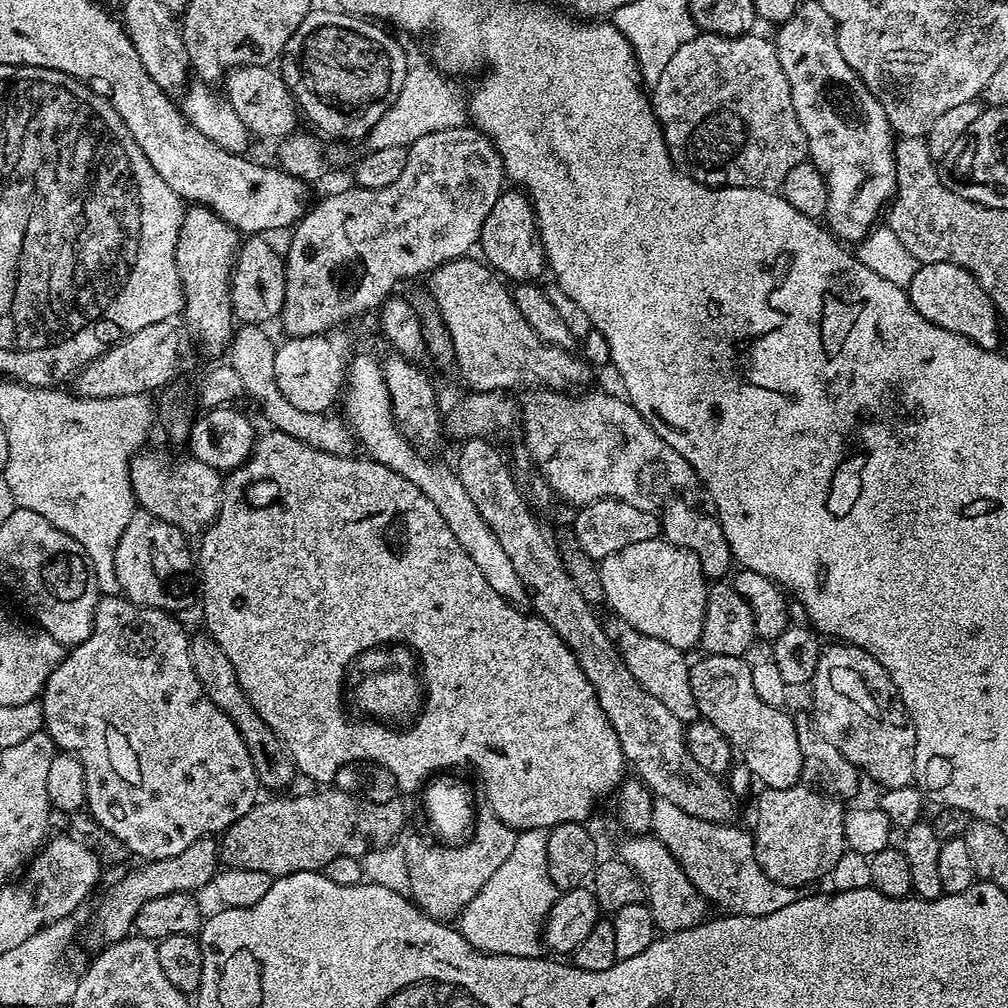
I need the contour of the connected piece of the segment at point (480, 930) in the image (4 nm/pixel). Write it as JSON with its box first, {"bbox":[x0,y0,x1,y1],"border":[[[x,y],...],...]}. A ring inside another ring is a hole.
{"bbox":[458,828,558,956],"border":[[[543,828],[519,833],[510,858],[494,870],[490,882],[474,894],[474,902],[460,913],[458,931],[476,951],[493,952],[495,956],[534,956],[541,951],[545,917],[558,897],[558,889],[546,870],[547,837]]]}

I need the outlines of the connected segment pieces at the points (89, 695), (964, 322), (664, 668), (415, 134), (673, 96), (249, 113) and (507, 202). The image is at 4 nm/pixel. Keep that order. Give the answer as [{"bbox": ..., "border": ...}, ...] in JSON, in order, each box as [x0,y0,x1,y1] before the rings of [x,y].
[{"bbox":[42,595,258,862],"border":[[[105,595],[96,604],[96,617],[94,618],[94,626],[90,638],[86,638],[81,644],[75,645],[65,655],[63,662],[50,674],[50,678],[44,684],[42,693],[42,705],[44,710],[44,723],[47,725],[46,731],[52,737],[57,749],[75,754],[78,762],[82,762],[82,774],[86,778],[86,812],[91,816],[100,827],[113,836],[125,849],[128,848],[139,859],[144,862],[161,860],[162,858],[170,858],[174,854],[182,854],[182,850],[186,850],[186,846],[190,846],[190,842],[198,842],[198,838],[203,836],[215,837],[217,834],[223,833],[224,829],[229,828],[234,821],[242,818],[242,814],[249,812],[251,808],[258,802],[258,781],[256,779],[256,771],[254,770],[254,762],[250,762],[250,754],[246,750],[246,742],[242,742],[242,734],[238,734],[238,730],[234,726],[234,722],[230,722],[230,718],[226,718],[226,714],[222,714],[222,710],[218,710],[218,706],[214,706],[214,702],[210,702],[210,698],[205,696],[202,690],[202,682],[198,682],[198,674],[194,674],[194,666],[190,662],[190,650],[188,649],[189,633],[184,633],[184,628],[179,624],[177,617],[171,612],[163,612],[157,608],[140,608],[136,604],[129,602],[123,595]]]},{"bbox":[907,262,1001,350],"border":[[[948,262],[920,264],[914,274],[914,282],[907,288],[908,301],[934,326],[948,330],[966,338],[979,348],[992,350],[997,347],[1001,329],[998,327],[996,307],[982,290],[982,286],[962,266],[954,266]]]},{"bbox":[603,614,697,722],"border":[[[615,614],[609,615],[609,617],[609,620],[603,621],[604,633],[616,645],[622,662],[626,662],[630,674],[634,674],[637,682],[647,692],[654,694],[654,698],[658,698],[658,702],[662,702],[662,706],[666,706],[666,710],[670,710],[670,714],[674,714],[674,718],[678,718],[682,722],[697,719],[694,694],[690,690],[690,674],[688,673],[690,660],[684,657],[687,655],[681,649],[670,646],[670,642],[662,642],[662,638],[642,634],[637,628],[630,626]]]},{"bbox":[366,63,470,153],"border":[[[413,63],[402,82],[398,98],[366,137],[371,151],[378,153],[388,152],[391,148],[407,149],[418,142],[418,138],[426,138],[428,134],[463,129],[470,120],[468,100],[448,80],[451,79],[435,66]]]},{"bbox":[651,34,808,193],"border":[[[696,34],[666,62],[662,78],[651,85],[652,112],[656,116],[672,165],[705,188],[758,188],[775,193],[794,166],[805,163],[808,140],[794,114],[790,82],[778,62],[776,45],[757,34],[735,38]]]},{"bbox":[226,67,298,141],"border":[[[271,67],[237,68],[226,76],[228,93],[226,99],[232,105],[238,117],[248,127],[253,137],[261,136],[264,140],[283,141],[297,131],[296,116],[298,105],[291,87],[284,85],[284,80]]]},{"bbox":[478,190,546,285],"border":[[[505,190],[500,193],[498,202],[494,202],[490,214],[486,214],[486,222],[482,222],[478,252],[481,252],[479,255],[483,263],[495,275],[513,285],[530,284],[539,281],[540,275],[545,275],[546,261],[540,231],[536,229],[536,211],[519,191]]]}]

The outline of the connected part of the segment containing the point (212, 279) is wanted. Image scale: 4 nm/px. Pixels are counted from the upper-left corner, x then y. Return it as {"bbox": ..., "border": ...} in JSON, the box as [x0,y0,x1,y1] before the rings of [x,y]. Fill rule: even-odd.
{"bbox":[176,206,241,356],"border":[[[192,206],[185,211],[176,247],[178,278],[184,291],[182,320],[188,323],[189,334],[208,356],[218,355],[223,348],[225,351],[232,339],[232,274],[241,243],[241,233],[211,208]]]}

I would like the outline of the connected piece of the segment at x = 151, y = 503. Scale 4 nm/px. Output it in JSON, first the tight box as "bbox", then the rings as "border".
{"bbox":[129,451,224,534],"border":[[[148,451],[137,452],[129,466],[129,480],[137,505],[143,511],[162,518],[162,522],[178,526],[186,534],[203,533],[215,522],[220,509],[224,485],[222,473],[217,468],[206,466],[206,462],[185,458],[181,464],[172,464],[166,453]]]}

